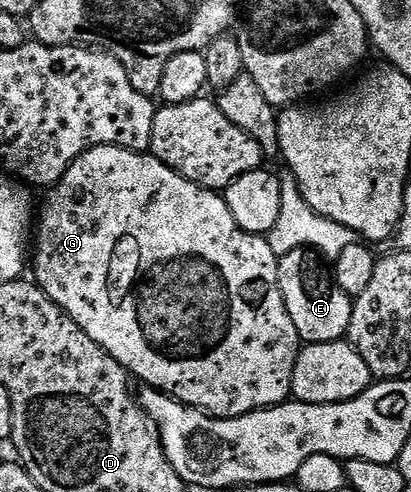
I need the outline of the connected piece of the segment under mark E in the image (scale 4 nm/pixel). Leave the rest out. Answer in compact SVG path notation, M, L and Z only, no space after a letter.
M297 248L287 256L281 257L278 261L278 281L280 290L284 294L284 306L288 306L292 326L296 326L299 341L303 345L341 341L349 333L354 300L348 294L344 294L344 290L340 290L327 261L313 248Z

